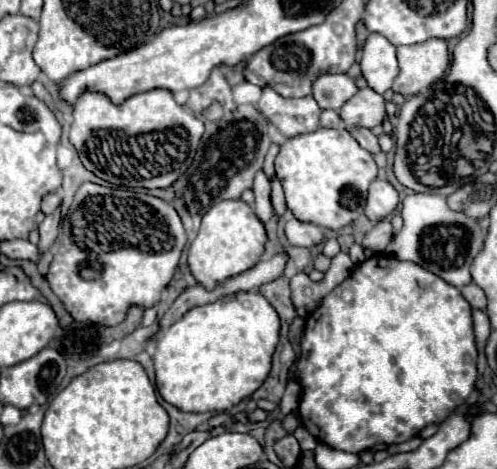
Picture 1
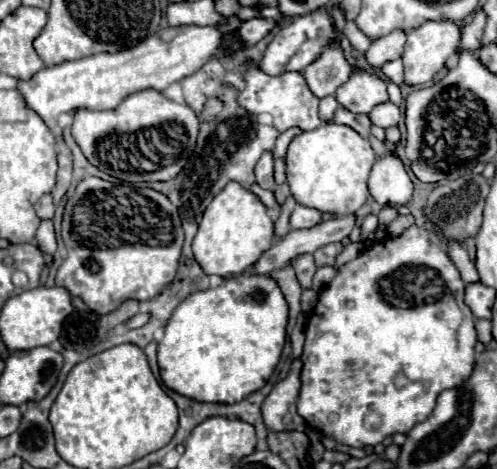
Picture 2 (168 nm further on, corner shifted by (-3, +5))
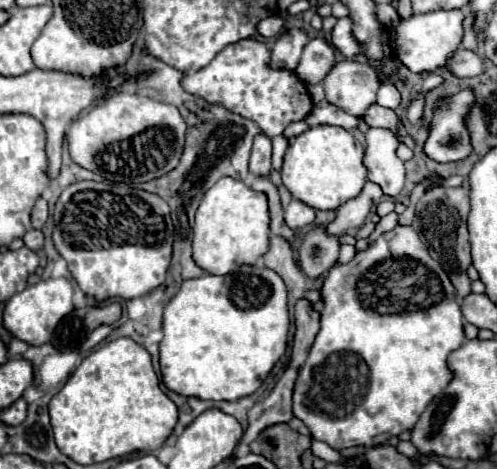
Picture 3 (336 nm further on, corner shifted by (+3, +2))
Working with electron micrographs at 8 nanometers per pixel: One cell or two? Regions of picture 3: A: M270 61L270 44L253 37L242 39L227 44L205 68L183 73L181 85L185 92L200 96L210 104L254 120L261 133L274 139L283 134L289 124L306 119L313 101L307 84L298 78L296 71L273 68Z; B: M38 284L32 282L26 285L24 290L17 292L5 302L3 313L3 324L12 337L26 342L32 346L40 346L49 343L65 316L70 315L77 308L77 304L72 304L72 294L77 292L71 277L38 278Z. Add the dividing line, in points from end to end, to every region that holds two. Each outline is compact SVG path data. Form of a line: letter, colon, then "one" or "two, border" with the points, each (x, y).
A: one
B: one

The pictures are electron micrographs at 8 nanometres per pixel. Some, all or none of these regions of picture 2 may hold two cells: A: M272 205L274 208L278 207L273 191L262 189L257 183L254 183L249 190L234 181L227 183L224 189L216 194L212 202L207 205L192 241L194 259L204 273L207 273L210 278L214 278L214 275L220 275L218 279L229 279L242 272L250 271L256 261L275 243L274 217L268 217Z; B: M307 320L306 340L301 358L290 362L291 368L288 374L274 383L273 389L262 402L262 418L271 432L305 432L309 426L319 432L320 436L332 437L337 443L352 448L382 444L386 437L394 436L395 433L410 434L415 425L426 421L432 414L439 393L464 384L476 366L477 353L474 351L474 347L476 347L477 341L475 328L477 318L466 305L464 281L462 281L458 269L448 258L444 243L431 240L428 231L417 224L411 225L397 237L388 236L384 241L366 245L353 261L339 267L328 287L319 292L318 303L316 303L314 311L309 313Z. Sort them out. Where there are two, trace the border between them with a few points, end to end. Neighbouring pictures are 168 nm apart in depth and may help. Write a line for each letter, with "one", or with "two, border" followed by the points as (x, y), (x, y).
A: two, border (249, 189), (259, 200), (269, 209)
B: two, border (300, 359), (301, 367), (298, 375), (300, 386), (296, 410), (307, 425)

